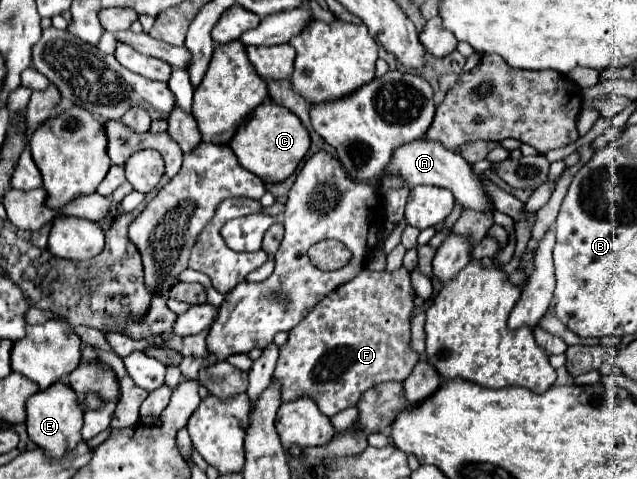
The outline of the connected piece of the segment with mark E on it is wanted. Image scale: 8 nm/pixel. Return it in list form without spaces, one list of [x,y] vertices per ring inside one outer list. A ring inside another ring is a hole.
[[[57,382],[51,384],[47,390],[37,392],[25,402],[27,412],[27,432],[29,438],[47,452],[51,458],[61,458],[63,454],[71,452],[81,438],[81,426],[83,426],[83,412],[79,410],[79,400],[69,384]]]

